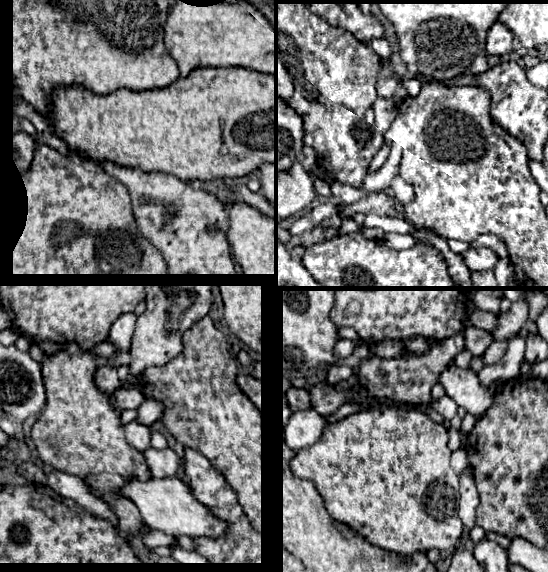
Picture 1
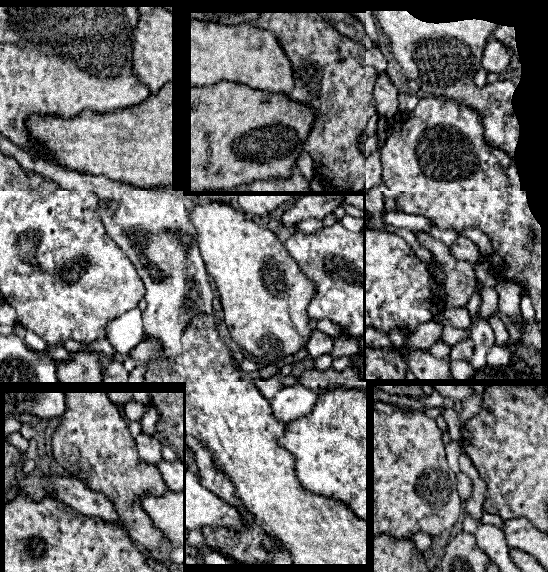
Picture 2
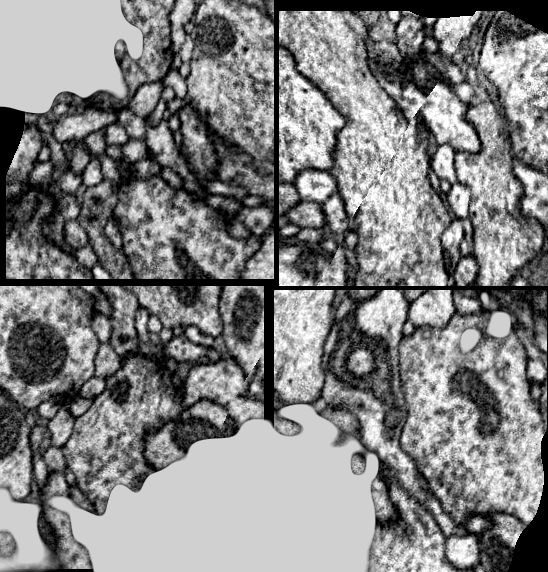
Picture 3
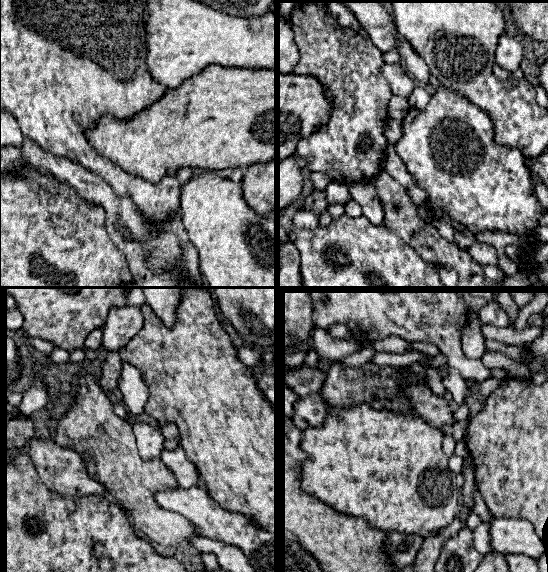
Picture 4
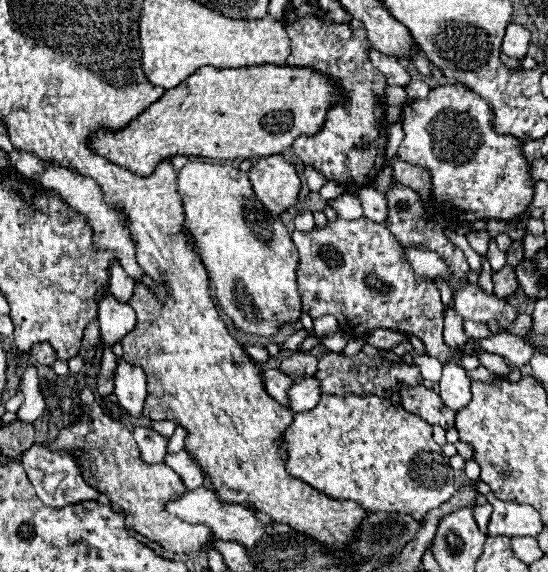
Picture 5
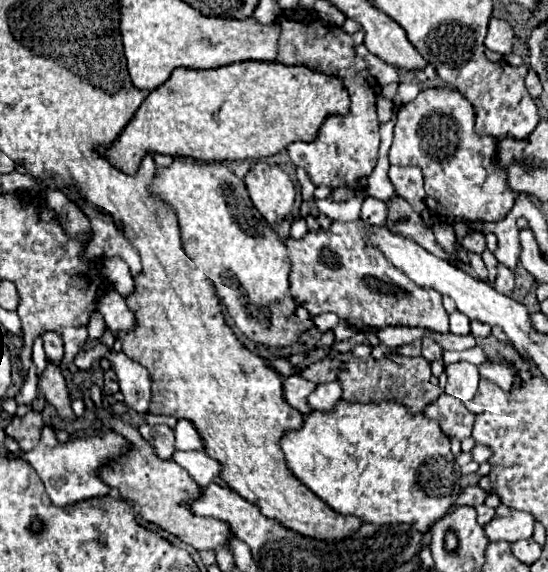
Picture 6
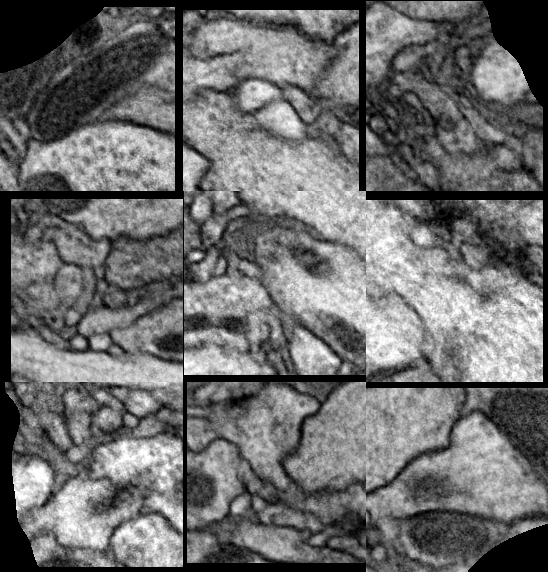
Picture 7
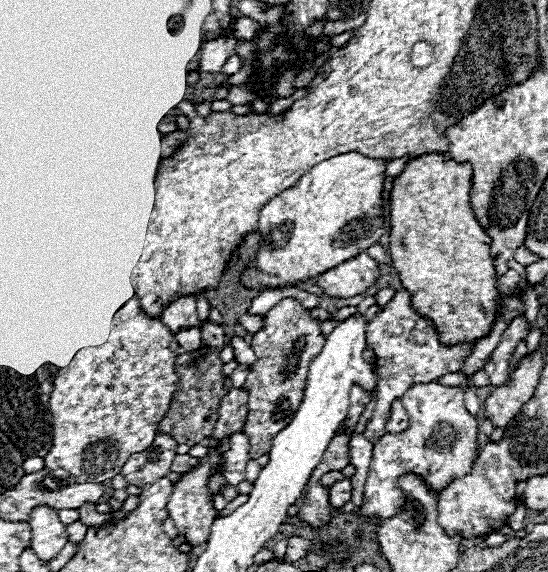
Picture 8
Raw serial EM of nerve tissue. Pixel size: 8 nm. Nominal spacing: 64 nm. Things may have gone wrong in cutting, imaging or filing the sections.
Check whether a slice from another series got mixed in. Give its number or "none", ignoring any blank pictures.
none

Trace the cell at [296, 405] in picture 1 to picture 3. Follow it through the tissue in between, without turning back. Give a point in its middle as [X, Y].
[308, 213]

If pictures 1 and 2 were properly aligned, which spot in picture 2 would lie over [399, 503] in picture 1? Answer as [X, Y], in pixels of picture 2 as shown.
[391, 492]

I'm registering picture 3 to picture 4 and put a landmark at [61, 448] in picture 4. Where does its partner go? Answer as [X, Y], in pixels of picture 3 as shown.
[539, 226]

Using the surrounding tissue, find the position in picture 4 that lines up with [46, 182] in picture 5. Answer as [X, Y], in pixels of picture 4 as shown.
[59, 183]

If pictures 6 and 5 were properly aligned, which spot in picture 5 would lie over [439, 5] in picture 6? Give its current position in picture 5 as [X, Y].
[450, 7]

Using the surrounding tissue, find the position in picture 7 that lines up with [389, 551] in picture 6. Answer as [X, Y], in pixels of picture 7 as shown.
[52, 109]

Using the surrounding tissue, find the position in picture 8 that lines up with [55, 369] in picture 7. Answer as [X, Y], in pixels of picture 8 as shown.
[260, 517]

